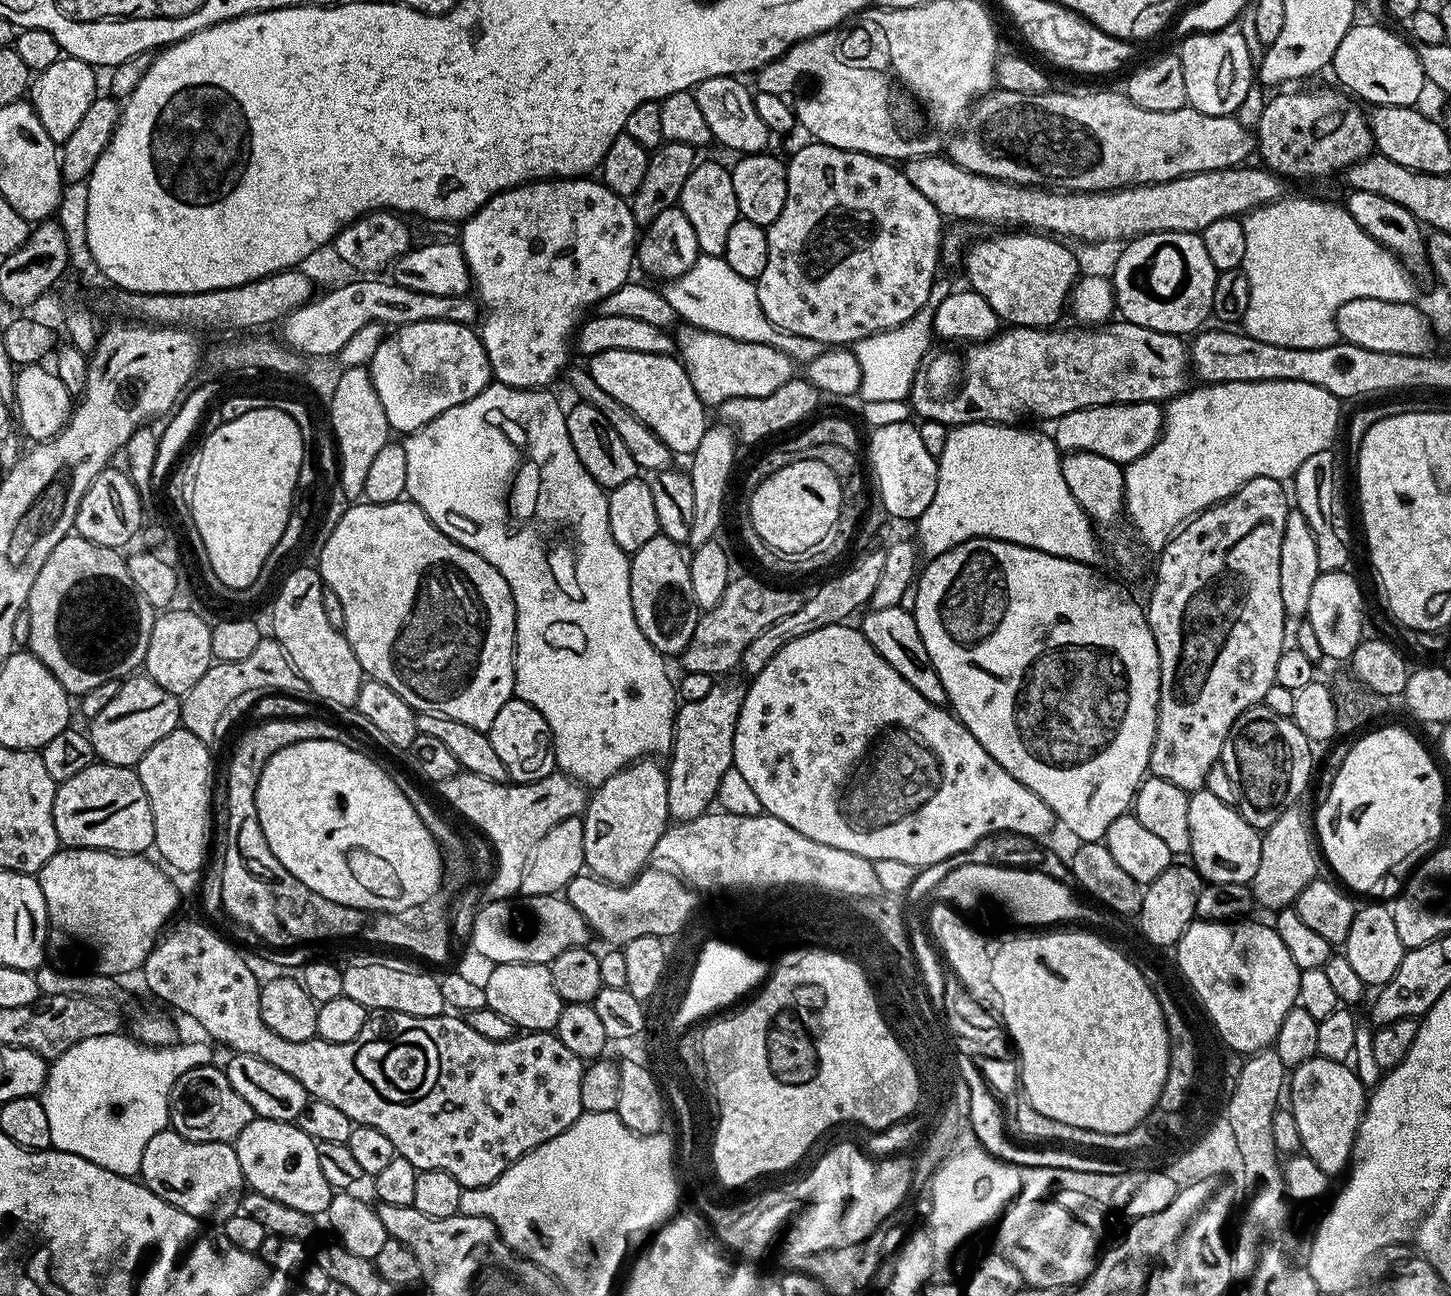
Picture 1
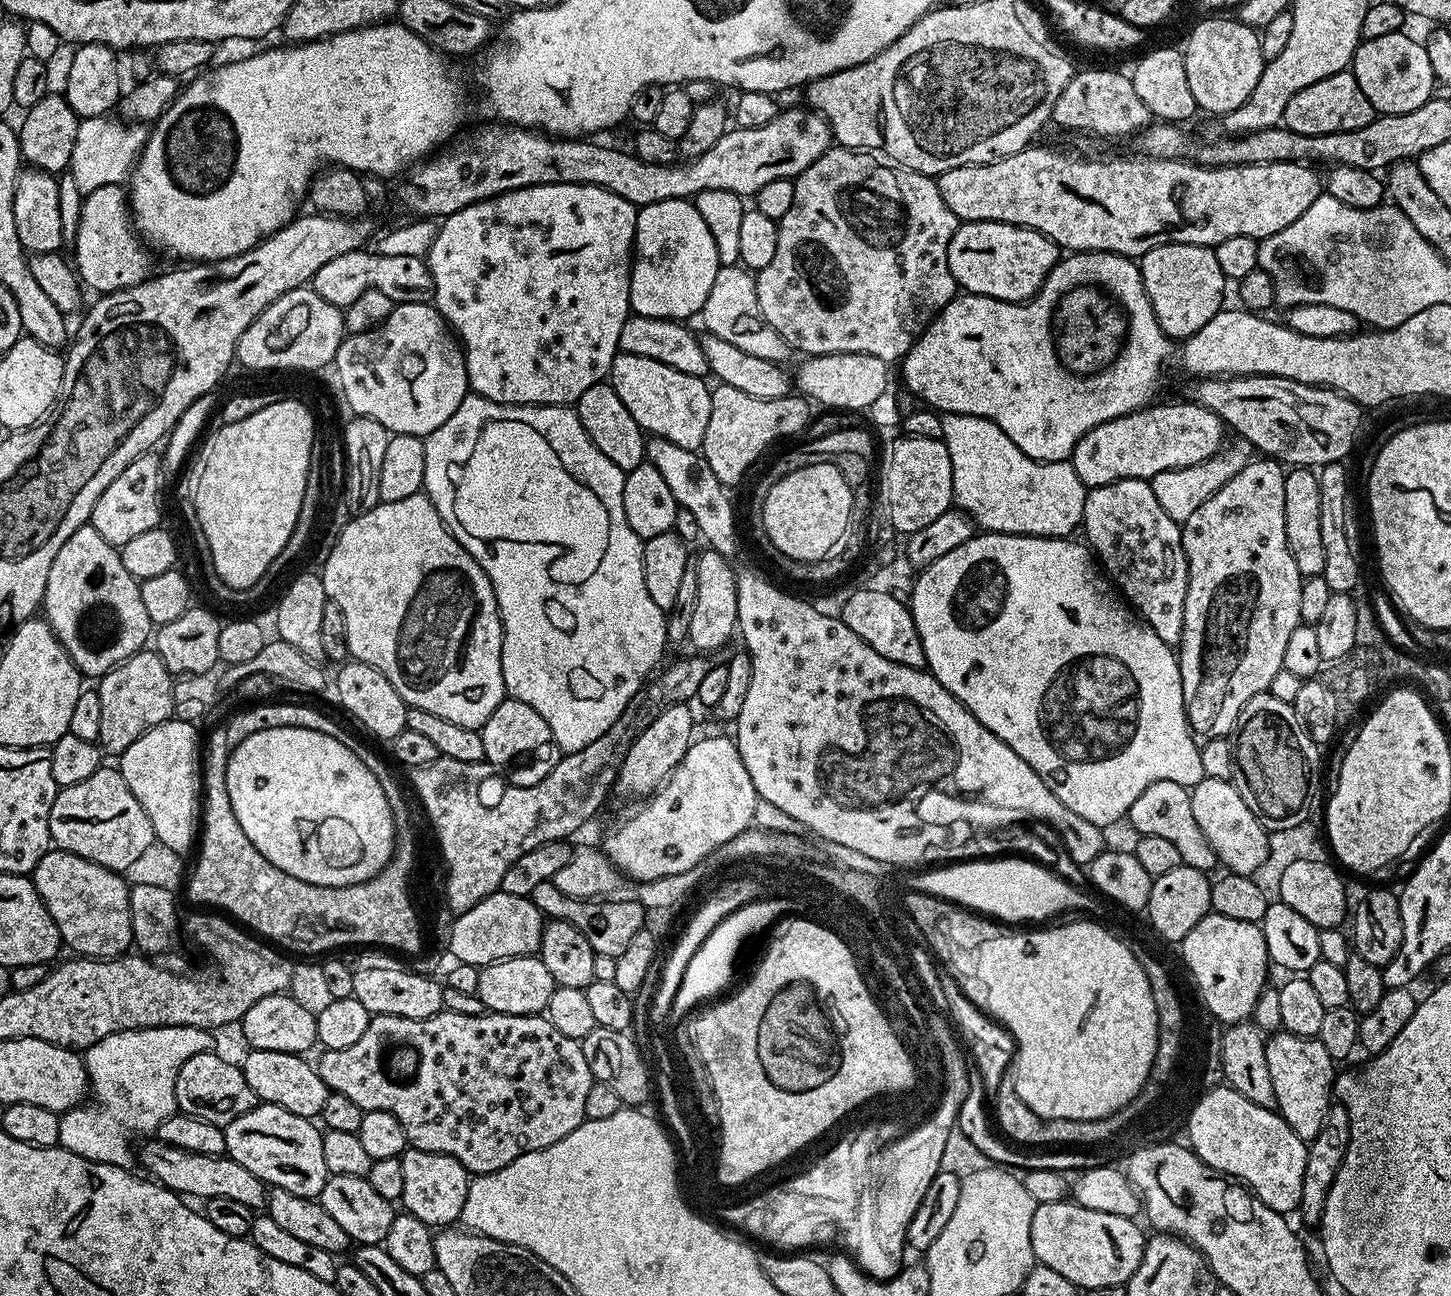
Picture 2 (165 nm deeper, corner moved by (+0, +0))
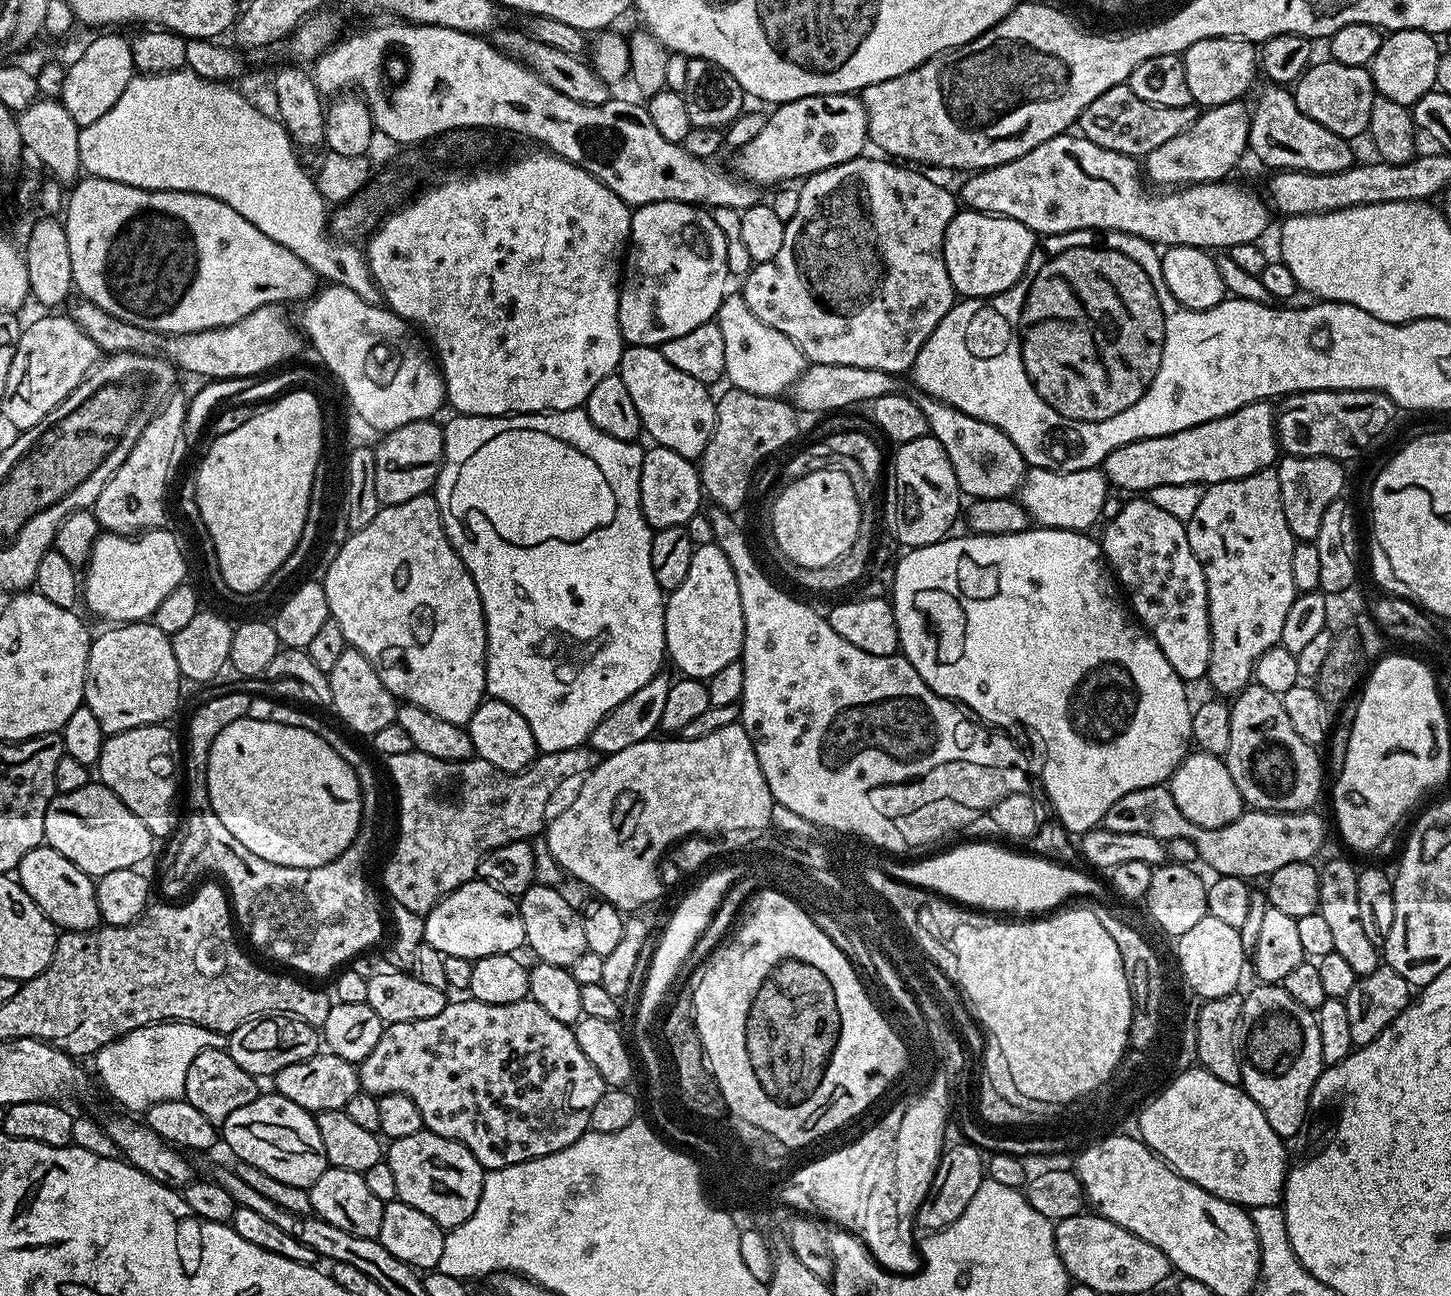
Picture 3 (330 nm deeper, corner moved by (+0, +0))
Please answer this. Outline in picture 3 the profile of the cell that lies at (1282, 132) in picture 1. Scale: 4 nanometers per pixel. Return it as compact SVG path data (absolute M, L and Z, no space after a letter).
M1324 58L1321 64L1313 63L1294 85L1298 110L1302 110L1306 118L1314 118L1318 126L1326 126L1326 130L1334 130L1334 134L1345 138L1363 137L1367 133L1370 110L1377 94L1367 67L1342 66L1331 58Z

